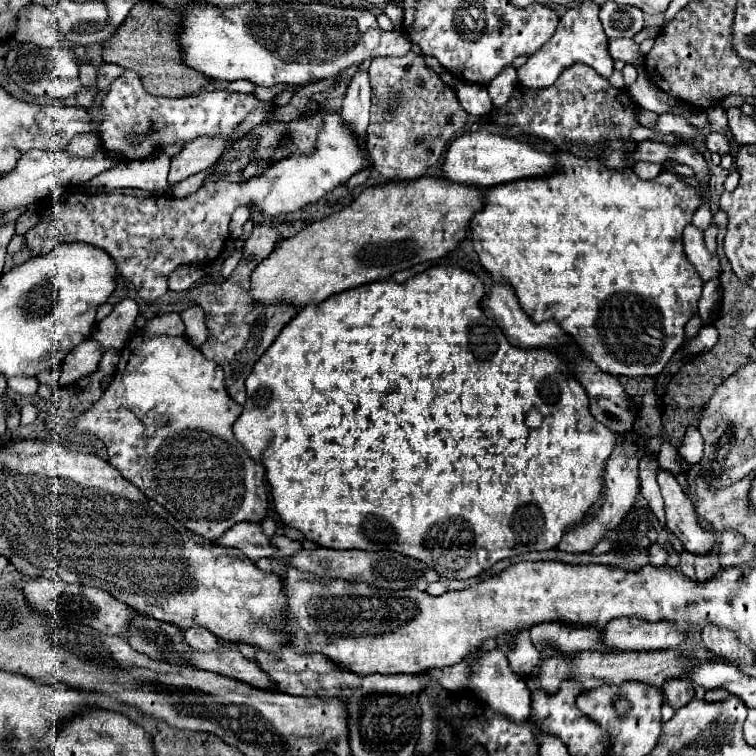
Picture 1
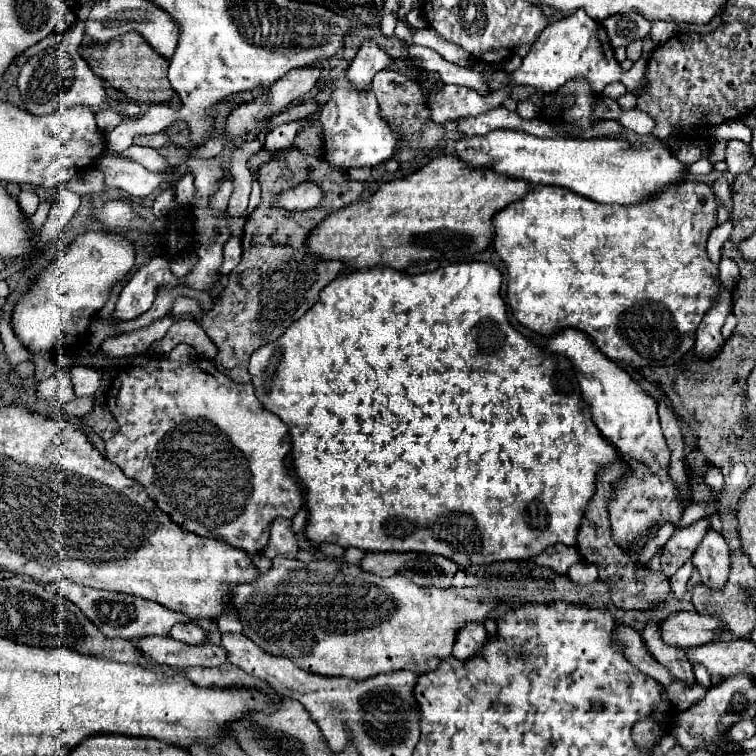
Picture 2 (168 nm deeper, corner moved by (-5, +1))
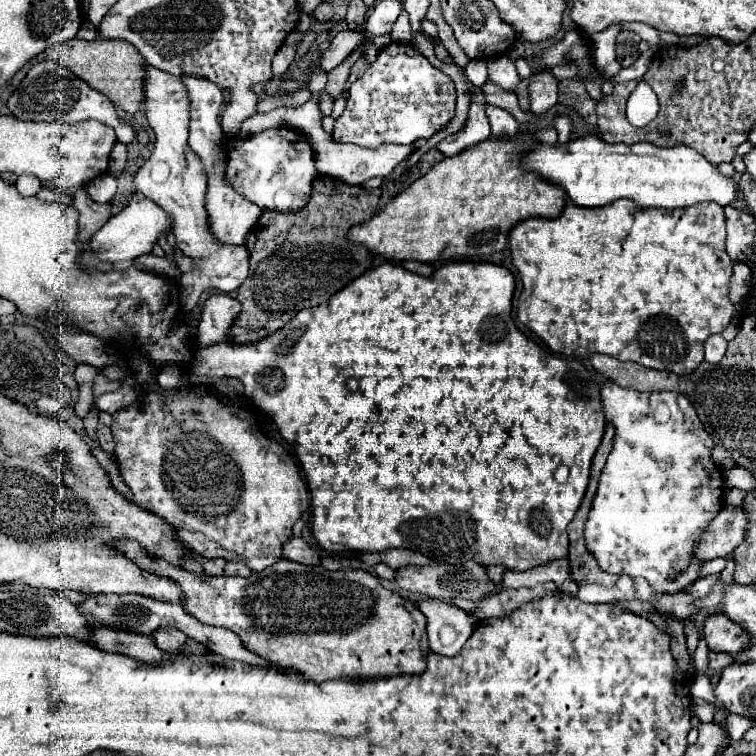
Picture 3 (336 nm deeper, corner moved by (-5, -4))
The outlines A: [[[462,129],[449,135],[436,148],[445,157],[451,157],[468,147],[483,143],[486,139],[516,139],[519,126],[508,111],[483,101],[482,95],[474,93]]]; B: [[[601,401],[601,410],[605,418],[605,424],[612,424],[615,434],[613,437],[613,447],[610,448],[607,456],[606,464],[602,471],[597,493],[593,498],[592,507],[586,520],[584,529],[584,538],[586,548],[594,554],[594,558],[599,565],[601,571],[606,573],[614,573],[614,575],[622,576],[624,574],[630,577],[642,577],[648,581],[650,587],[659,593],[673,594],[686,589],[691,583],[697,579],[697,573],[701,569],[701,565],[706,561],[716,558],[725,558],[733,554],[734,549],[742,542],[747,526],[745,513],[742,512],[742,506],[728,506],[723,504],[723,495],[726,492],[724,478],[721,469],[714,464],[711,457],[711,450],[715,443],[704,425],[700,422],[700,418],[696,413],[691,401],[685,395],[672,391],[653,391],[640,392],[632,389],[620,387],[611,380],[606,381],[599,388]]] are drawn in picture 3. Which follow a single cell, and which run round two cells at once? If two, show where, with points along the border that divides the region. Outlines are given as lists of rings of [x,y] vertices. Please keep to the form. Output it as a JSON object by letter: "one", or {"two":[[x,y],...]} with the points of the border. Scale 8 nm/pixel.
{"A":{"two":[[485,103],[483,111],[490,125],[491,137]]},"B":{"two":[[723,504],[703,527],[694,541],[692,551],[694,557],[703,563]]}}

